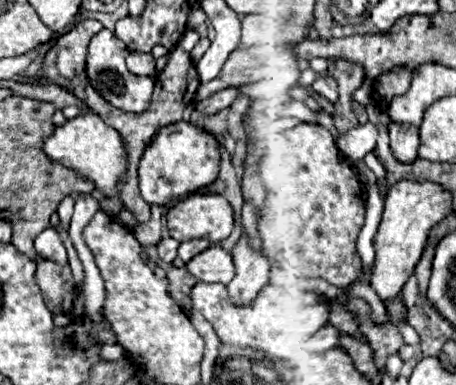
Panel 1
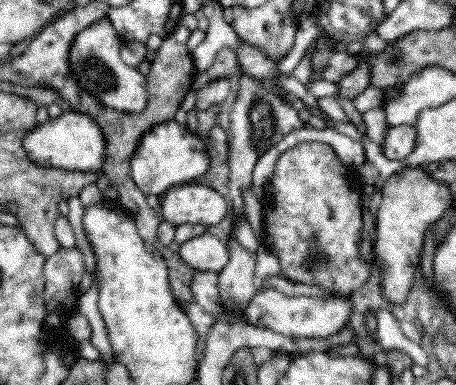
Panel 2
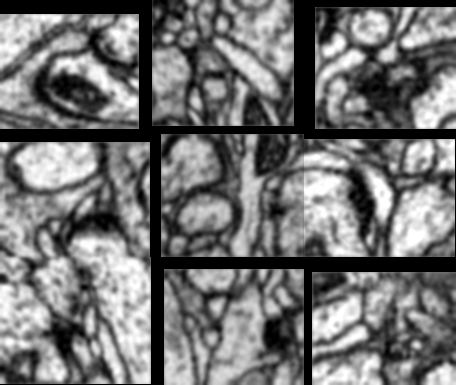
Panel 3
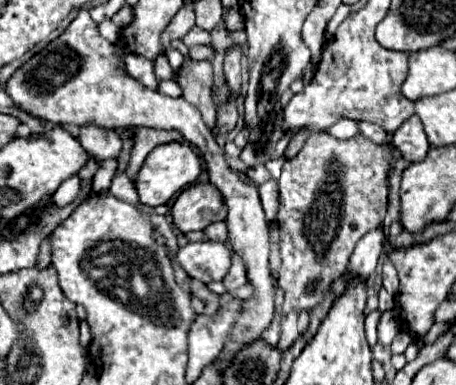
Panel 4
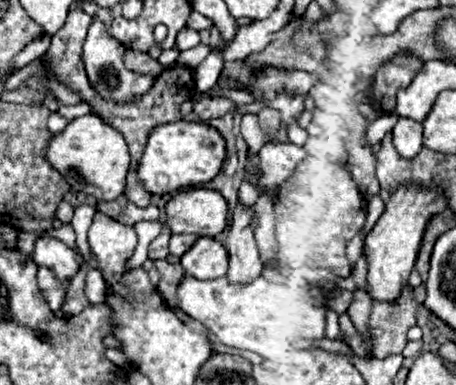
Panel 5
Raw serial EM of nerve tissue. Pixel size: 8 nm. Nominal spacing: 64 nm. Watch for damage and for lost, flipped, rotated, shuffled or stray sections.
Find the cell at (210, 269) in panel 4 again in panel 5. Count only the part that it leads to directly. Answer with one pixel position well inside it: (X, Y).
(208, 259)

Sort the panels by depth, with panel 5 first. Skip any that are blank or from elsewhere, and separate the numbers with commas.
5, 1, 2, 3, 4

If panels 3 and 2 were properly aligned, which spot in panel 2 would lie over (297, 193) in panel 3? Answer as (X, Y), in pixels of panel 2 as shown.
(289, 178)

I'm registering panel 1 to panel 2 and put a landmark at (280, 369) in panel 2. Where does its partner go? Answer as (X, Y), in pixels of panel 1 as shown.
(278, 384)

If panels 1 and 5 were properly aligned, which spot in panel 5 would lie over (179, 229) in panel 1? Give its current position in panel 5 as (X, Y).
(177, 221)

